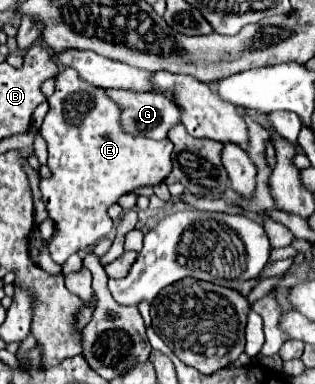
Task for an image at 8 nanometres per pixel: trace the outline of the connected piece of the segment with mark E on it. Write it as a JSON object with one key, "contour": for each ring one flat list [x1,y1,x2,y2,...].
{"contour":[[65,68,55,78,55,92,49,96,49,112,41,126,41,136,49,146,47,166,51,170,49,178,39,182,43,202,47,206,49,218,55,222,55,232,49,238,49,252,57,264,63,264,71,254,85,250,99,242,113,230,113,220,109,220,109,206,115,204,123,194,133,192,141,186,157,186,171,172,171,152,173,144,165,140,149,140,141,136,129,136,119,128,119,110,113,100,109,100,99,88,85,84,77,72]]}

